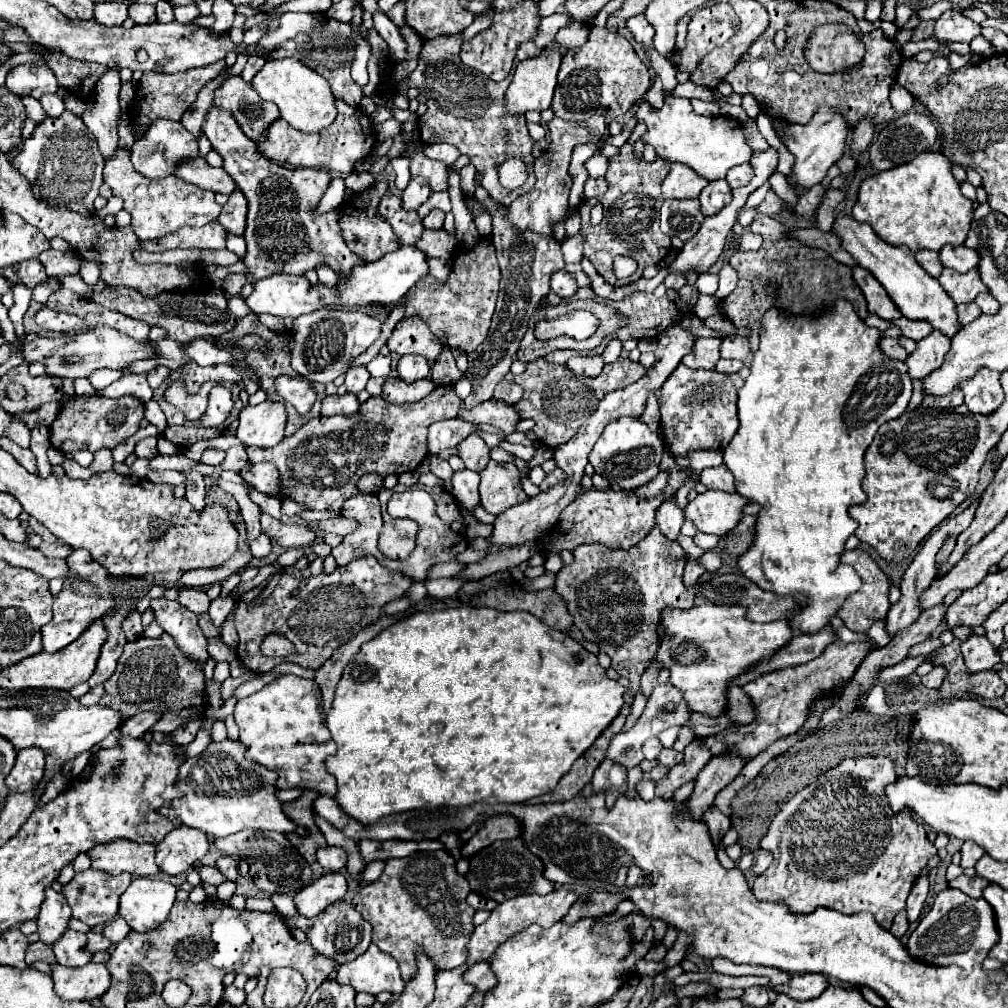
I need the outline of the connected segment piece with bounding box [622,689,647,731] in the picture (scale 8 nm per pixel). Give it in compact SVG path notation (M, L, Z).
M639 689L632 703L631 713L627 717L622 731L626 731L629 728L629 722L630 722L629 720L637 720L641 716L641 714L643 713L646 707L646 703L647 703L647 698L643 695L643 693L641 692L641 689Z

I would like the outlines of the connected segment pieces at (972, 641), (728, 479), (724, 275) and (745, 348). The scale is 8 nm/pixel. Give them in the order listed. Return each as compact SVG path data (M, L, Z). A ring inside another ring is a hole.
M969 635L969 637L961 643L961 651L963 651L965 667L967 667L971 673L987 671L987 669L991 669L995 663L999 663L997 649L991 647L991 643L987 643L987 639L983 639L981 635Z
M725 465L705 469L701 473L699 481L707 489L713 489L713 491L725 491L725 493L733 493L735 491L735 487L733 487L733 475L731 475L731 471Z
M727 263L727 265L723 265L723 269L719 271L719 289L717 289L715 297L717 297L717 299L725 299L725 297L735 289L735 285L737 285L737 273L735 273L735 269Z
M725 337L721 343L723 359L745 359L749 355L749 341L745 337Z

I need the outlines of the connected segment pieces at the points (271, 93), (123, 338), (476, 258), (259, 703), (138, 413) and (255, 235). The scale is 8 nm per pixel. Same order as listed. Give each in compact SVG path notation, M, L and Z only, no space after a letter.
M297 59L267 61L265 67L253 77L251 85L261 99L273 101L279 107L281 117L299 131L315 133L327 127L335 119L335 105L333 105L335 97L329 89L327 79L323 79L321 75L317 75L313 69L309 69Z
M95 327L91 333L83 335L69 335L69 337L39 337L35 341L27 341L19 347L27 363L41 361L45 363L45 369L53 377L67 377L67 379L77 379L77 377L89 377L95 369L109 367L109 369L121 369L129 365L135 359L147 359L153 355L153 345L151 343L137 343L135 339L111 329L111 327Z
M483 239L473 251L465 247L455 249L449 281L445 285L441 285L433 277L427 277L423 283L419 283L419 287L415 287L415 291L409 291L405 315L419 315L445 347L463 349L465 353L469 353L477 349L477 345L485 339L489 331L497 291L499 265L495 257L495 247L489 239Z
M281 675L257 693L237 701L233 715L239 725L239 741L247 747L245 757L275 771L279 789L297 787L335 795L335 777L325 769L325 759L335 753L335 743L321 723L321 691L311 679Z
M91 395L91 397L73 397L69 399L53 425L49 427L49 441L51 447L69 455L81 449L87 449L91 453L99 449L115 449L121 441L129 439L139 429L139 421L143 419L143 403L135 397L119 397L109 399L103 395Z
M217 107L209 109L203 123L203 133L211 141L213 149L223 157L223 169L231 175L249 203L247 225L243 233L247 241L247 253L243 257L247 273L229 275L223 283L223 289L227 289L231 295L237 295L243 283L255 283L277 273L305 275L309 269L317 269L319 265L329 265L337 275L347 277L353 267L365 263L359 255L347 249L339 227L341 211L333 209L323 215L315 211L331 183L329 171L287 169L263 159L257 153L255 143L239 129L235 119Z

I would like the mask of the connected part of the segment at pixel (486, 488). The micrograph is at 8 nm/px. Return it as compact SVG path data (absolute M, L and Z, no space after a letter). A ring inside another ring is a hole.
M489 461L479 475L481 475L481 483L479 483L481 507L487 513L499 515L505 509L529 499L521 489L519 471L515 469L513 463Z

